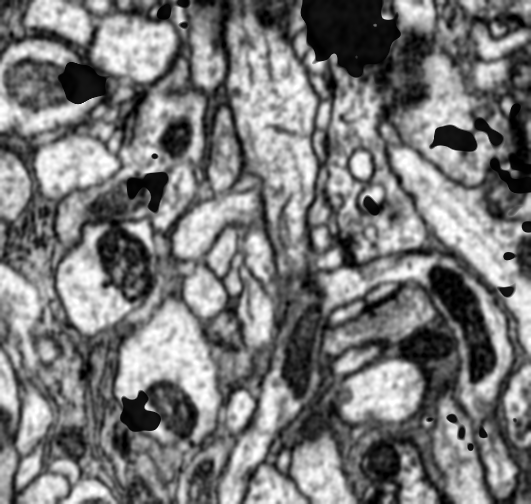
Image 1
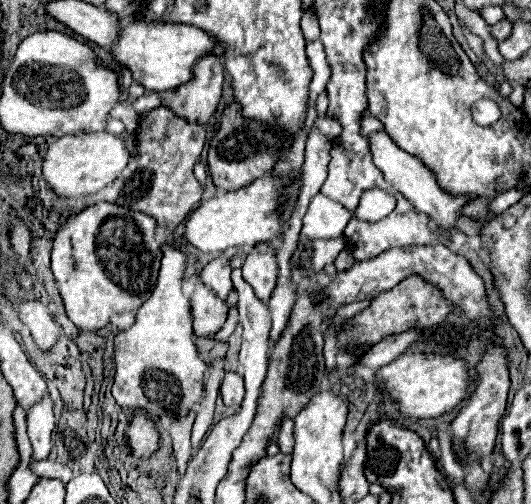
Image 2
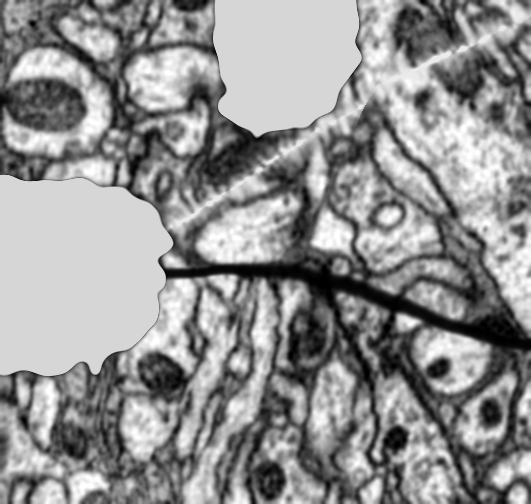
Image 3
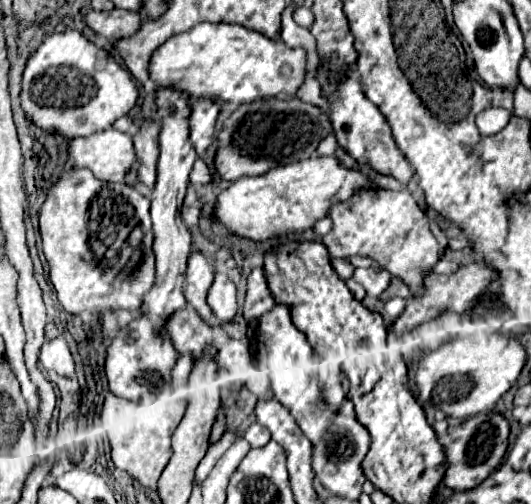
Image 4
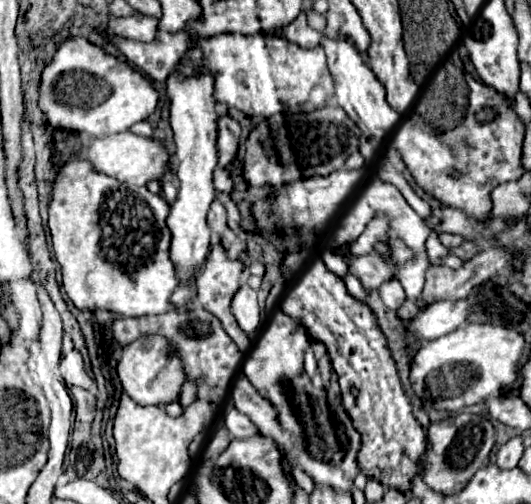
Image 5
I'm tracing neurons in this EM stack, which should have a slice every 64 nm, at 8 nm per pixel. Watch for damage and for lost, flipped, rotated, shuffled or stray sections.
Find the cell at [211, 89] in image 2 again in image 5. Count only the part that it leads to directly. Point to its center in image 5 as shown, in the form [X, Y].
[229, 128]

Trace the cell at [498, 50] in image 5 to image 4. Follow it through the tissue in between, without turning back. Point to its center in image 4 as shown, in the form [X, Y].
[494, 35]

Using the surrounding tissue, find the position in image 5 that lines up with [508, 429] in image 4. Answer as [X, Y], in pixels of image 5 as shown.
[495, 425]

